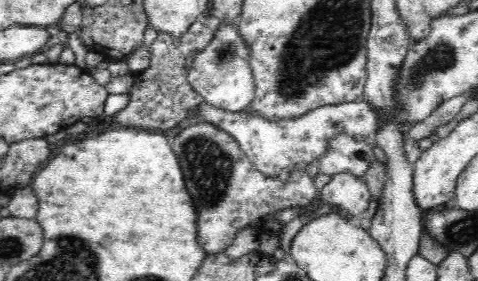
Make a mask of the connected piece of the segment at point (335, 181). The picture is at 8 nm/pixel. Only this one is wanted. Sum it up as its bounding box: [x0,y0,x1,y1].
[319,170,372,217]

